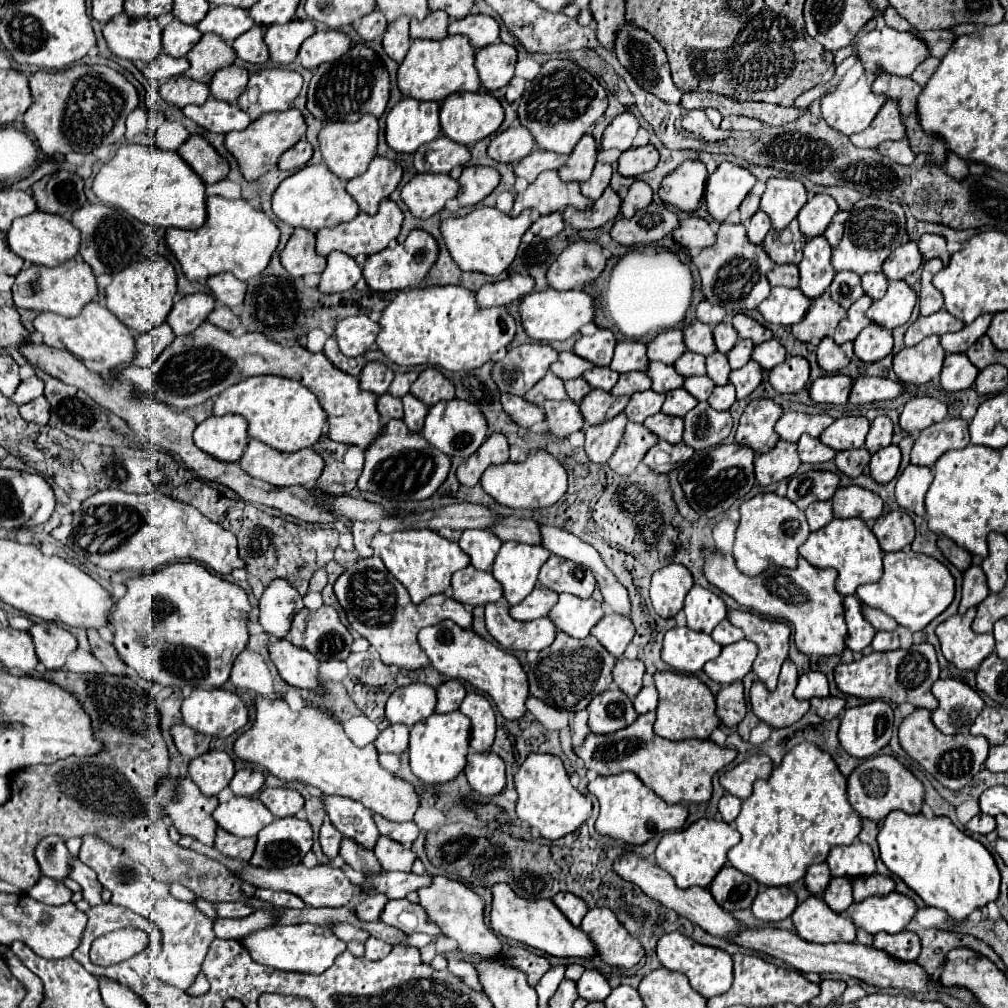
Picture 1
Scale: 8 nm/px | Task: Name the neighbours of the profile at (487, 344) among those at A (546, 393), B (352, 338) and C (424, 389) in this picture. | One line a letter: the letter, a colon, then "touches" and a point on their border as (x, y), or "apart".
A: apart
B: touches (379, 332)
C: touches (436, 367)

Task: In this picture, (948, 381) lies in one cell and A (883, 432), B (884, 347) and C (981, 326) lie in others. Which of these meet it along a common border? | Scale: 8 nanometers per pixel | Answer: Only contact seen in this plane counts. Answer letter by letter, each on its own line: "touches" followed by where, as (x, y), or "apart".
A: apart
B: apart
C: touches (955, 352)

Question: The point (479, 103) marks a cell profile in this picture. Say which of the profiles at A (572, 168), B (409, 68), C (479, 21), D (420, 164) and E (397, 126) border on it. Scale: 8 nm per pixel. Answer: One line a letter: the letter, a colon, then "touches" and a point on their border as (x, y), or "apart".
A: apart
B: touches (459, 92)
C: apart
D: touches (454, 141)
E: touches (439, 118)

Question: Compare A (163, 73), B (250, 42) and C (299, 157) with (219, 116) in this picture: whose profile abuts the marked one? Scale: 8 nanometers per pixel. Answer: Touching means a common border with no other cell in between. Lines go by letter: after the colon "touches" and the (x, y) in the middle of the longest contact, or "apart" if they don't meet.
A: apart
B: apart
C: apart

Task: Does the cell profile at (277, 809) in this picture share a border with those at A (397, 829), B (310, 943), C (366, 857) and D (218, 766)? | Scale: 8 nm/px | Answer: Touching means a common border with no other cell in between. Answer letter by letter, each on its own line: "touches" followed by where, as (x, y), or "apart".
A: apart
B: apart
C: apart
D: apart

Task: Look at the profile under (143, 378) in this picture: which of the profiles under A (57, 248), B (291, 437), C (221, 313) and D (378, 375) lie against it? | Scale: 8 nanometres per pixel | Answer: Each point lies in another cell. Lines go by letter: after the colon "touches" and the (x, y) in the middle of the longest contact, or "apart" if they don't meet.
A: apart
B: touches (286, 378)
C: touches (218, 326)
D: touches (365, 390)

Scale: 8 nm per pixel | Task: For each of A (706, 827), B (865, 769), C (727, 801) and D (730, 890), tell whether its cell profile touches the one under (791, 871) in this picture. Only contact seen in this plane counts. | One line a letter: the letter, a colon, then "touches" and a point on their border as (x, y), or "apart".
A: touches (735, 844)
B: touches (851, 804)
C: touches (738, 813)
D: touches (745, 874)

